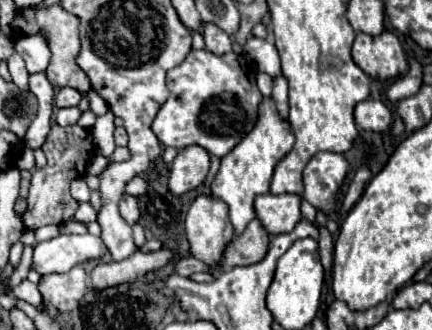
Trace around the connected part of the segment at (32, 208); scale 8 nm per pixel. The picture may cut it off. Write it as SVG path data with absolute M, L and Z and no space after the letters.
M55 124L51 128L47 142L41 148L47 156L47 164L43 168L33 170L33 180L31 180L31 188L29 188L29 196L27 196L27 210L21 216L25 230L33 230L33 232L41 226L61 224L61 222L73 218L79 204L77 204L77 200L71 198L69 184L79 176L77 166L87 164L91 154L95 154L91 128L81 128L79 124L65 126L65 128Z

